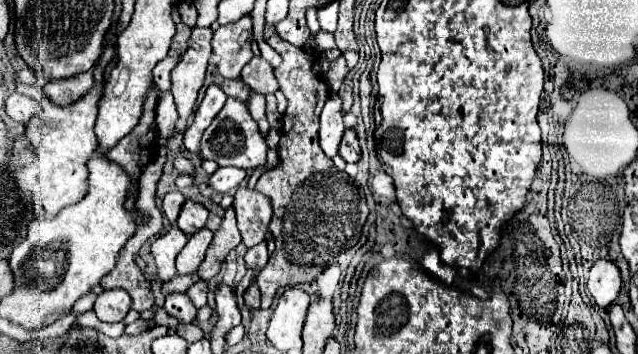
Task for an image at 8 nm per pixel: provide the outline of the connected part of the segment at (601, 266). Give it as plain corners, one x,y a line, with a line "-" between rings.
599,260
591,266
587,288
599,308
609,308
621,290
619,268
609,260

